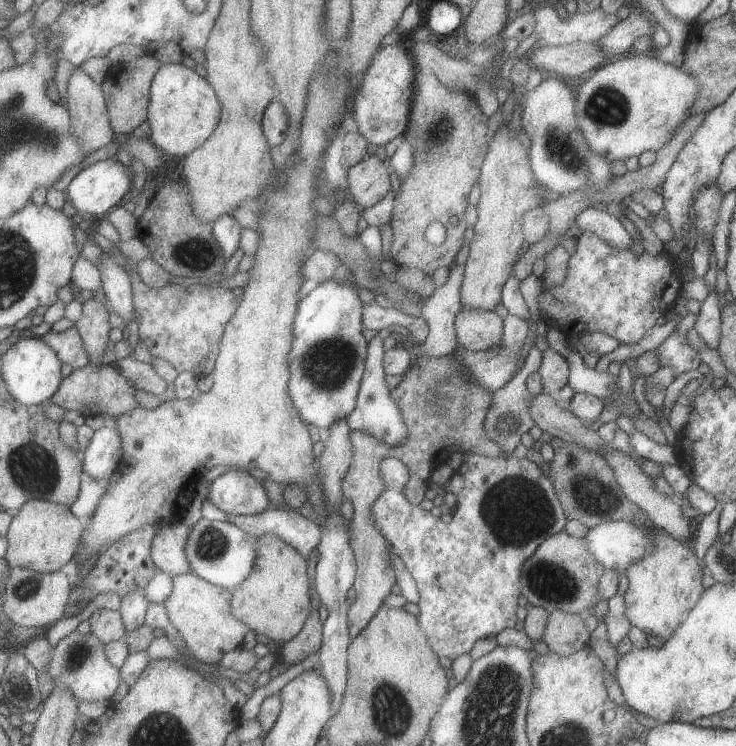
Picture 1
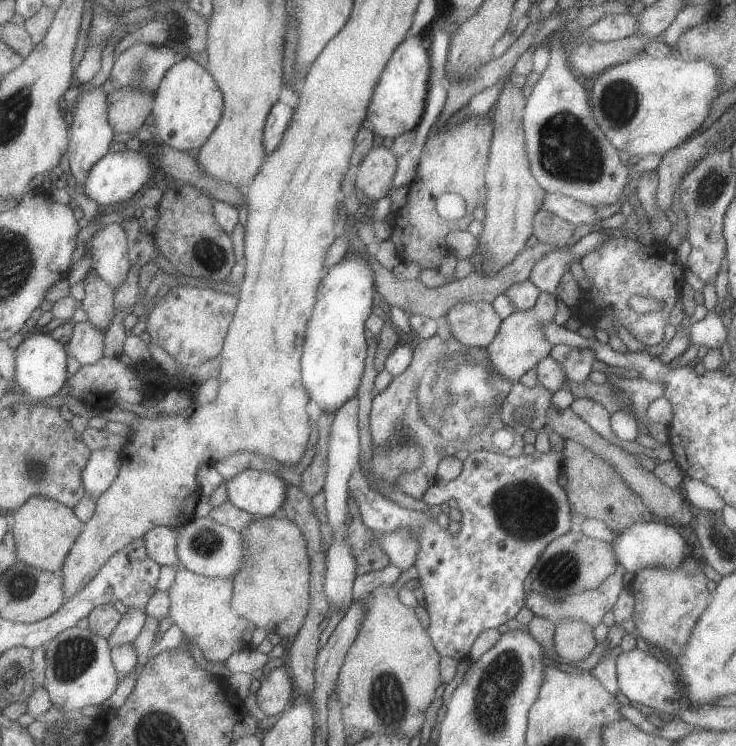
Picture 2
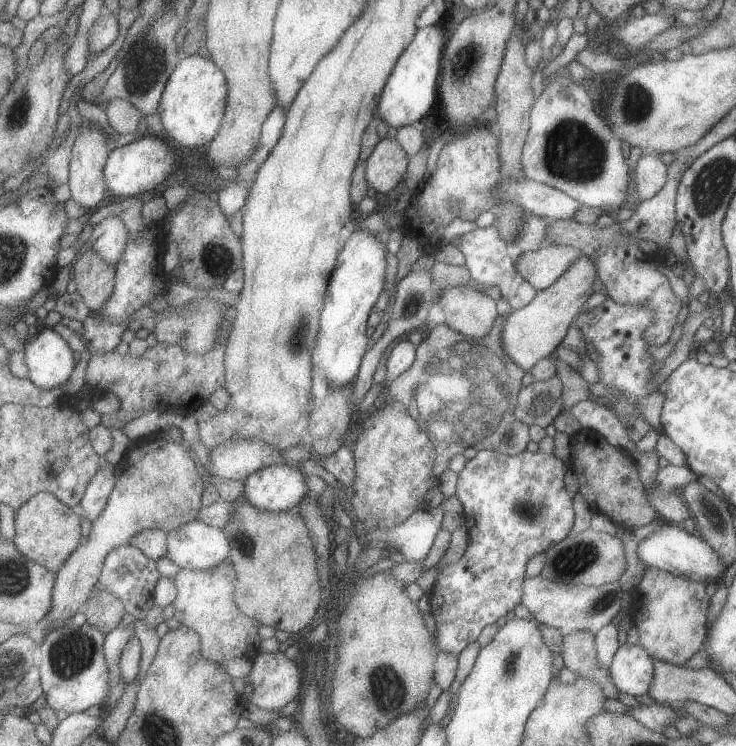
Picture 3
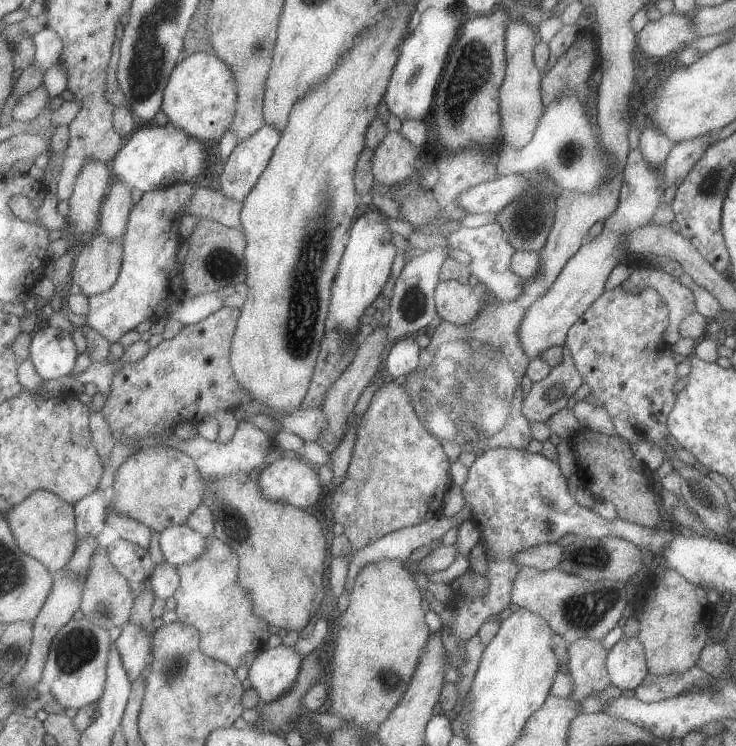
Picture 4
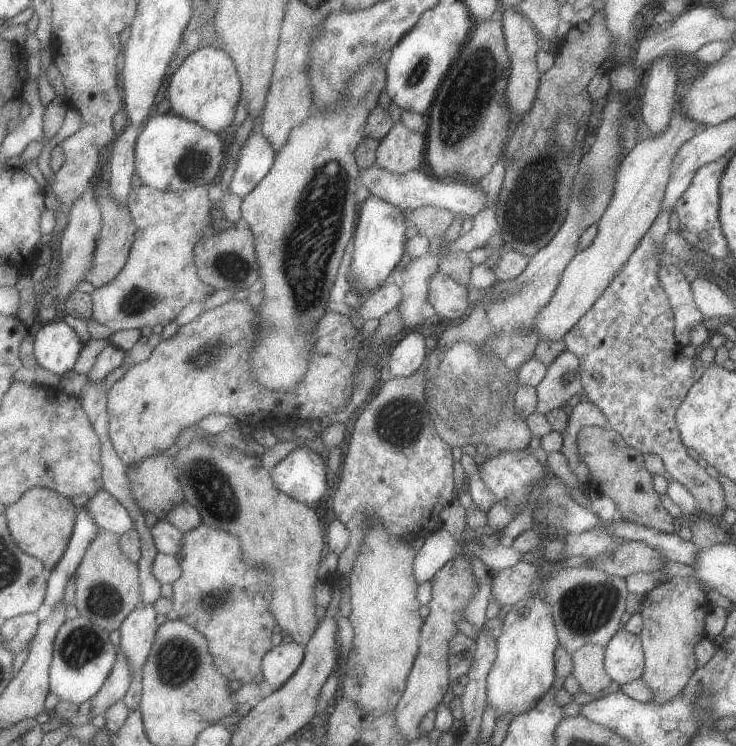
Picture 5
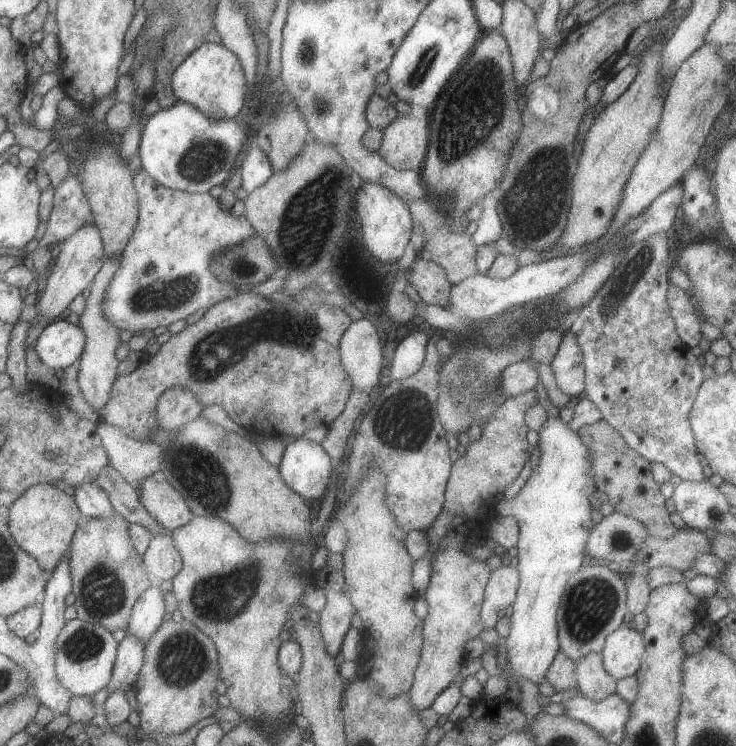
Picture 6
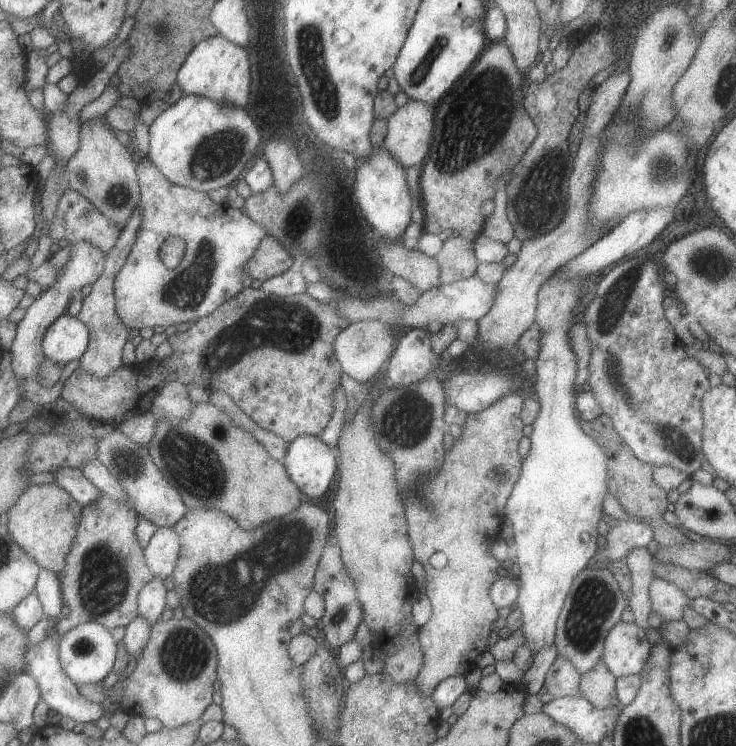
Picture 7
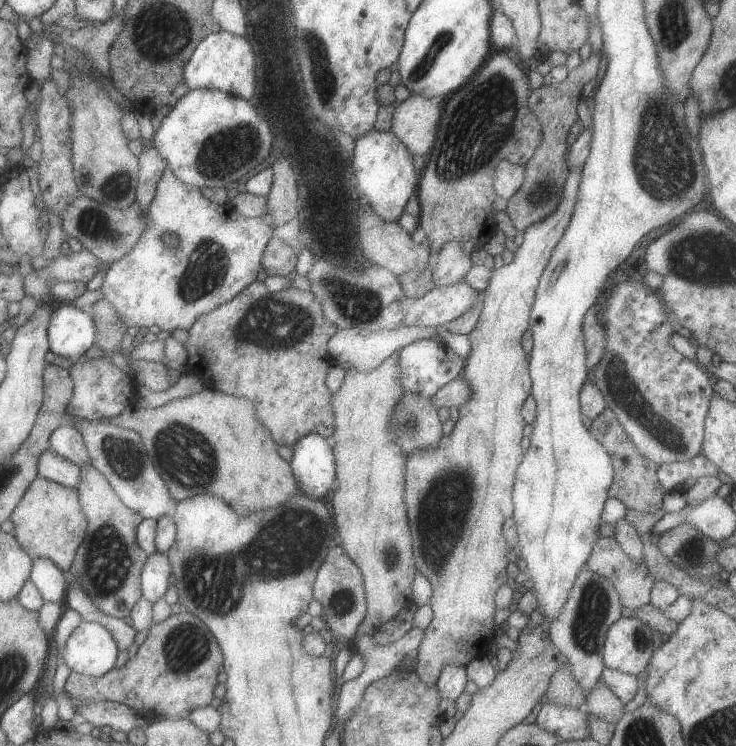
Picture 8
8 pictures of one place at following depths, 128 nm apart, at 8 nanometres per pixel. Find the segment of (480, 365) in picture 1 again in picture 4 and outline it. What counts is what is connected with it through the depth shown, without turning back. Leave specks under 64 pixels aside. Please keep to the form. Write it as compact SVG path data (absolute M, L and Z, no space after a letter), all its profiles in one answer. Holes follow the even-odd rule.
M637 146L627 153L622 183L615 210L602 221L602 229L591 240L585 240L577 252L567 259L553 284L525 311L517 331L523 352L531 357L539 356L552 346L563 346L566 332L582 316L589 305L603 292L605 280L617 266L626 250L626 234L633 229L649 225L663 200L664 180L659 167L650 165Z

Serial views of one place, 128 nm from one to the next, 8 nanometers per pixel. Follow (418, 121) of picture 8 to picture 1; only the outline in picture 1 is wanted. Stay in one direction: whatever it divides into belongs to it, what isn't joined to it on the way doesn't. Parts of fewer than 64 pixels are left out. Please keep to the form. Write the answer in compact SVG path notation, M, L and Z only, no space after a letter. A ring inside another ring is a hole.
M366 155L347 170L345 194L361 209L373 206L389 193L389 172L374 155Z

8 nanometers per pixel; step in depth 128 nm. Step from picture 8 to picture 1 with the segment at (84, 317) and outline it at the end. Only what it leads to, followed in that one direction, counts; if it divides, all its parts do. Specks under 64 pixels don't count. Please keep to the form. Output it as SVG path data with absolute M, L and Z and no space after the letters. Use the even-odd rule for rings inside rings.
M43 337L21 339L3 356L4 365L1 375L7 384L5 388L13 398L26 405L44 405L53 400L64 379L61 374L63 361Z

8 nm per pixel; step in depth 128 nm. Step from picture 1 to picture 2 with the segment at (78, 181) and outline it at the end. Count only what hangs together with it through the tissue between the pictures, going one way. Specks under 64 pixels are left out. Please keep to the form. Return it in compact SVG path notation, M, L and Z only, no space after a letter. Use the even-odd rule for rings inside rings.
M130 149L111 151L92 168L86 184L85 196L97 202L98 208L105 211L112 204L127 202L129 198L133 198L141 188L149 184L153 176L155 176L155 166L143 151L135 152Z

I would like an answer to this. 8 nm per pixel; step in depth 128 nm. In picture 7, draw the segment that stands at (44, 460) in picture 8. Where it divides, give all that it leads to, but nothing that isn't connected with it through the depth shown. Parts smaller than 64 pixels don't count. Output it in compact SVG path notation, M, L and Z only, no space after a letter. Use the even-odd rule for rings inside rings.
M61 468L53 475L56 482L70 492L83 507L97 504L97 500L103 496L101 490L79 468Z

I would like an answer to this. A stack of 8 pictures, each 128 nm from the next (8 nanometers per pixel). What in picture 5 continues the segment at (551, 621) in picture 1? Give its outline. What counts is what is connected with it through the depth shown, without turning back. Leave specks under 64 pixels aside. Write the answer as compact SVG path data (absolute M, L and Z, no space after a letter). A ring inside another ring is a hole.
M584 644L570 655L571 674L577 680L582 692L597 694L612 682L604 669L604 647Z

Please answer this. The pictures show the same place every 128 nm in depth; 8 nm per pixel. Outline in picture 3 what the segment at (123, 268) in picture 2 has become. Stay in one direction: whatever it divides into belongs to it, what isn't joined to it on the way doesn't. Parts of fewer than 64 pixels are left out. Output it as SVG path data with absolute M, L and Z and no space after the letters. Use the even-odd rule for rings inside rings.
M111 215L93 228L88 241L107 262L118 266L130 237L130 230L123 219Z

